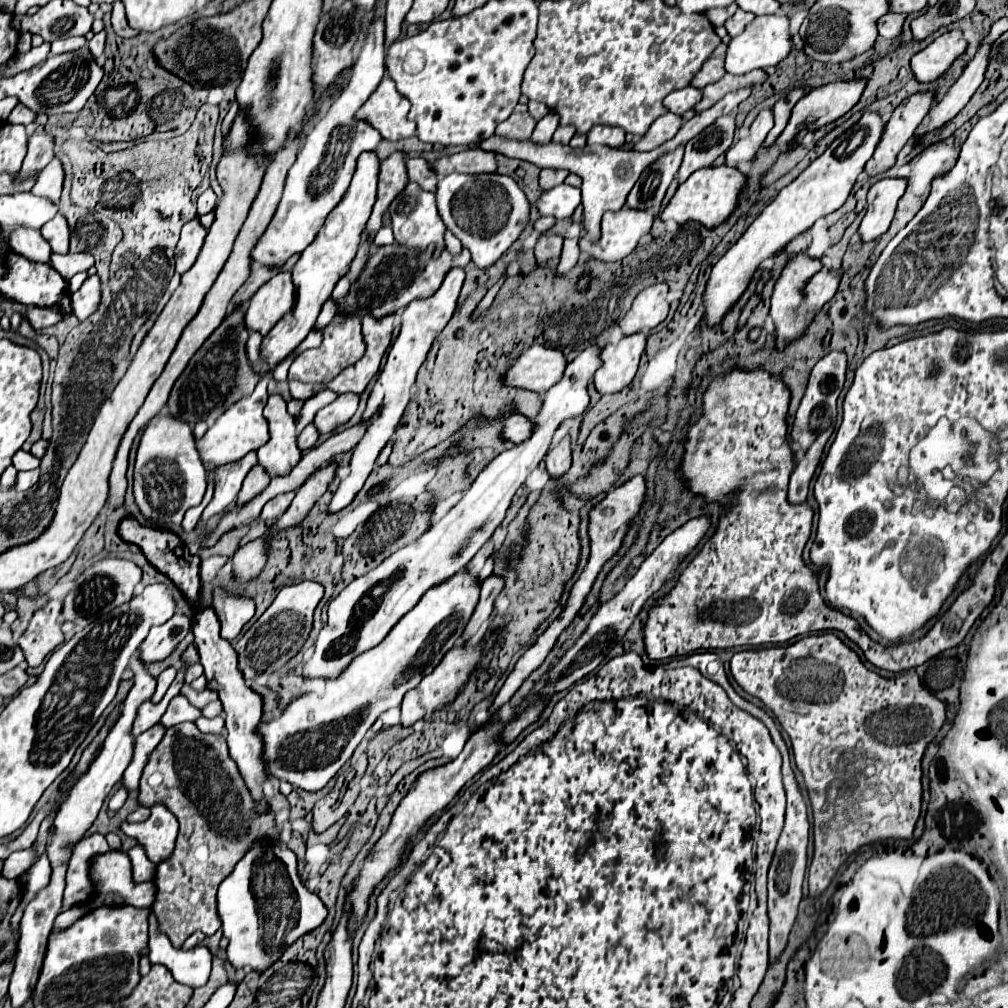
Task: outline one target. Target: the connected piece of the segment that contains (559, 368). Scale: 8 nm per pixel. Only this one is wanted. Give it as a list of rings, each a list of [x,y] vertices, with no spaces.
[[[531,346],[503,374],[503,384],[517,390],[543,392],[563,378],[565,356],[557,348]]]

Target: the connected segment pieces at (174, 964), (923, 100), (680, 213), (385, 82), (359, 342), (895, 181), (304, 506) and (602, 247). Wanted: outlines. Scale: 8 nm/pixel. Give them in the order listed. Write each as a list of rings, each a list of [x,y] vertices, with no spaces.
[[[149,914],[149,962],[169,968],[173,978],[185,986],[203,986],[211,972],[211,952],[205,946],[195,946],[191,950],[179,950],[171,946],[171,940],[159,930],[157,918]]]
[[[933,90],[931,92],[917,92],[909,98],[905,98],[895,108],[891,120],[885,126],[885,134],[883,134],[873,158],[865,166],[867,174],[871,174],[871,176],[881,174],[895,164],[899,150],[907,144],[907,140],[913,136],[917,126],[923,122],[923,118],[931,110],[933,100],[935,100]]]
[[[727,166],[699,168],[671,196],[671,200],[661,212],[661,220],[675,220],[679,224],[687,220],[697,220],[707,228],[715,228],[721,222],[725,222],[727,216],[737,208],[737,196],[743,186],[745,186],[745,176],[737,168],[727,168]]]
[[[385,76],[369,100],[357,110],[357,120],[369,122],[377,128],[383,140],[403,140],[415,134],[415,122],[407,120],[411,104],[397,92],[393,82]]]
[[[345,320],[345,322],[331,322],[323,330],[323,342],[317,348],[305,350],[290,366],[288,375],[291,380],[301,382],[327,382],[343,372],[347,366],[355,364],[365,354],[365,342],[361,336],[361,320]]]
[[[883,178],[871,186],[867,194],[867,212],[859,226],[863,242],[875,240],[883,232],[887,232],[897,202],[903,196],[905,188],[907,188],[907,178]]]
[[[335,464],[323,466],[313,476],[307,478],[307,482],[295,494],[295,498],[293,498],[291,506],[287,508],[287,512],[275,522],[273,532],[279,532],[279,530],[285,530],[285,528],[297,526],[307,516],[307,512],[313,508],[313,504],[325,494],[327,486],[331,484],[333,474],[335,474],[335,468],[337,468]]]
[[[623,208],[619,212],[607,212],[601,220],[601,238],[587,246],[587,254],[603,262],[623,260],[637,248],[639,238],[649,234],[651,224],[653,216],[643,210]]]

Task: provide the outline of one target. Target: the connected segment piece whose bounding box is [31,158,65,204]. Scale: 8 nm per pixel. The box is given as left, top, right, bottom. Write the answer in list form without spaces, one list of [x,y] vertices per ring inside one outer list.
[[[53,158],[45,170],[41,170],[39,178],[37,178],[37,184],[33,186],[33,194],[37,196],[45,196],[49,198],[51,202],[59,202],[59,196],[61,196],[61,188],[63,188],[63,178],[65,178],[65,172],[63,172],[63,164],[59,158]]]

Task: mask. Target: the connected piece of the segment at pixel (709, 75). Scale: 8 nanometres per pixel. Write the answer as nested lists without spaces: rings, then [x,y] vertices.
[[[719,44],[717,50],[713,50],[713,54],[705,60],[705,66],[701,66],[701,70],[693,76],[691,86],[705,88],[707,84],[717,82],[719,78],[723,78],[723,74],[725,74],[723,60],[725,60],[725,44]]]

